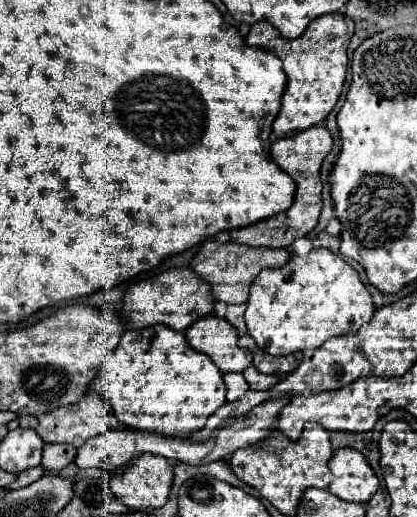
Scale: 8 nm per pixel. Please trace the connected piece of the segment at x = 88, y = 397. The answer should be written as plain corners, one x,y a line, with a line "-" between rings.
86,391
80,399
80,403
68,405
68,407
60,407
54,409
50,413
44,413
38,417
38,427
36,433
46,441
46,443
68,443
76,449
80,449
80,445
84,445
90,437
102,435
110,429
114,429
112,425
112,415
106,409
106,401
96,393
96,391

